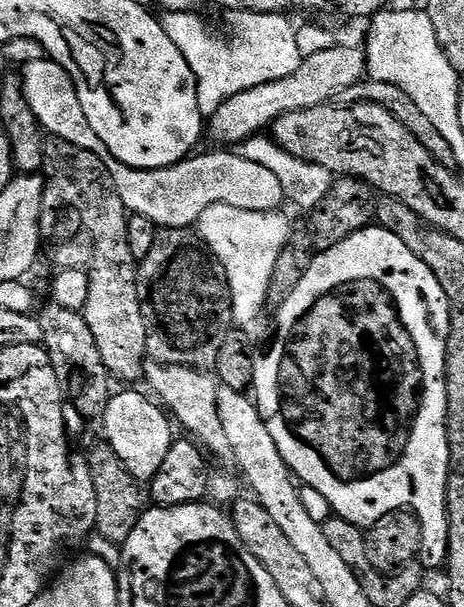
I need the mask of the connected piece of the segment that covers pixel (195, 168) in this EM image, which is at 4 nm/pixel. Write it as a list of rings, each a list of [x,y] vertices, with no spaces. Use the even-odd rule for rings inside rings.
[[[50,58],[37,60],[37,64],[22,67],[21,77],[25,100],[29,100],[29,108],[37,115],[48,135],[69,141],[78,148],[88,149],[96,153],[105,162],[116,182],[121,200],[131,214],[140,214],[153,220],[159,228],[191,228],[198,223],[205,208],[213,208],[217,204],[229,204],[233,208],[241,208],[249,212],[269,212],[279,210],[284,205],[283,189],[277,176],[269,172],[269,168],[261,168],[261,164],[253,164],[253,160],[245,160],[238,152],[219,152],[223,154],[196,153],[169,168],[160,170],[134,170],[121,164],[101,144],[101,136],[93,132],[89,120],[85,117],[85,108],[81,108],[81,100],[77,96],[77,88],[61,68],[61,64],[52,62]]]

